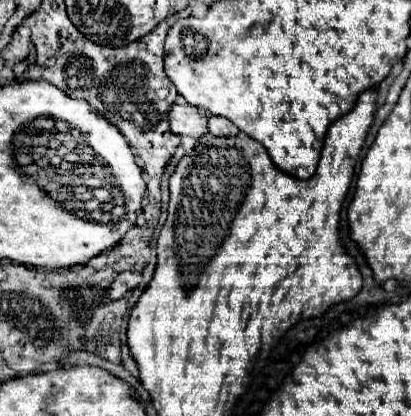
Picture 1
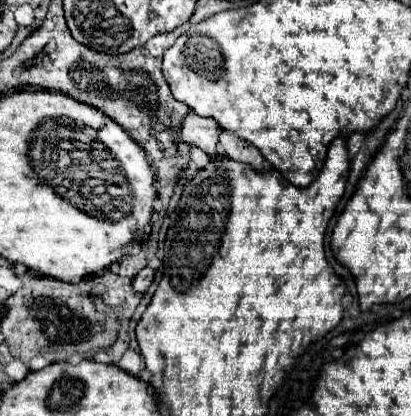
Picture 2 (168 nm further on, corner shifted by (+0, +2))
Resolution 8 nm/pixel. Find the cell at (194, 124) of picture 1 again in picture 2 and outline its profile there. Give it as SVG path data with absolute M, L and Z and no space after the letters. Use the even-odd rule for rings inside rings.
M190 111L184 119L180 135L184 143L200 147L206 155L216 157L218 155L218 131L220 127L214 119L198 117L194 111Z

